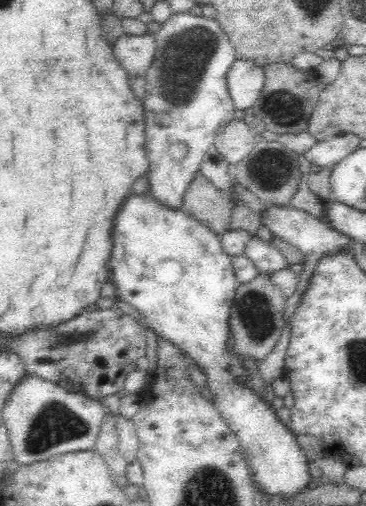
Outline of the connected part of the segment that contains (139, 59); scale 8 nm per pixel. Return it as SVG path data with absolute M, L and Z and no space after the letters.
M123 35L112 47L114 56L130 76L144 76L155 59L154 35Z

